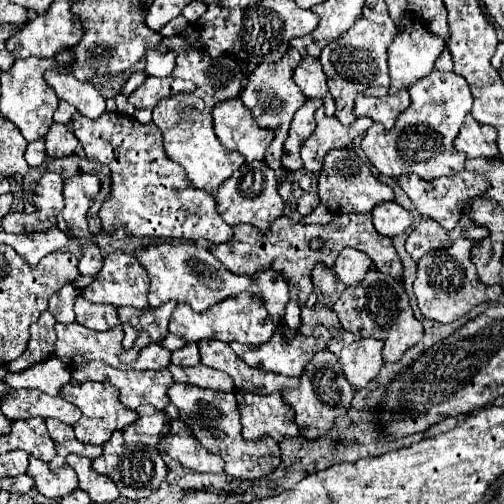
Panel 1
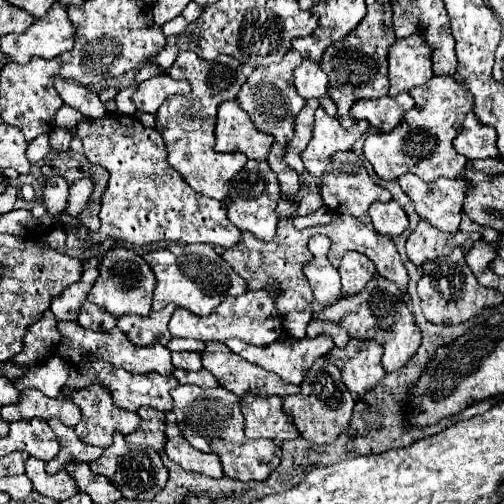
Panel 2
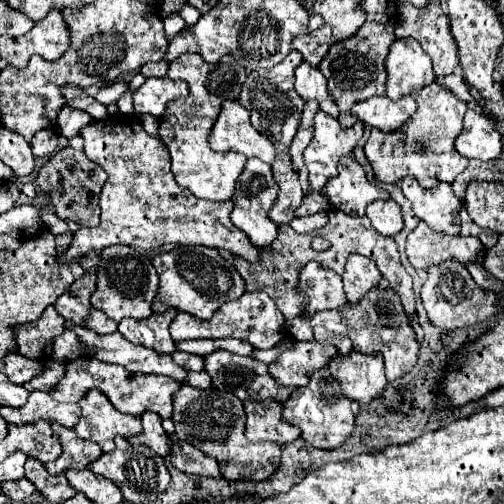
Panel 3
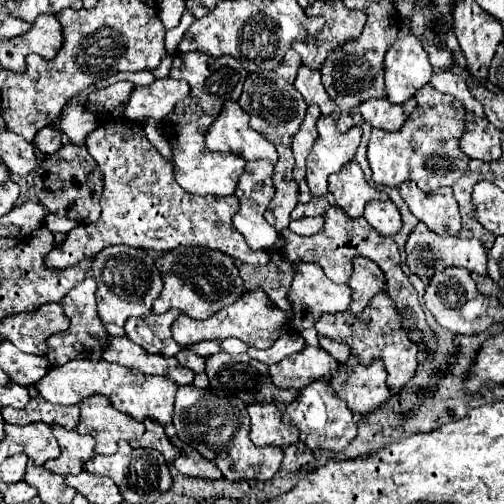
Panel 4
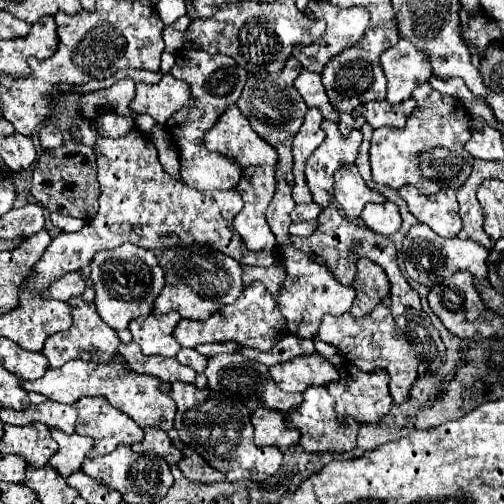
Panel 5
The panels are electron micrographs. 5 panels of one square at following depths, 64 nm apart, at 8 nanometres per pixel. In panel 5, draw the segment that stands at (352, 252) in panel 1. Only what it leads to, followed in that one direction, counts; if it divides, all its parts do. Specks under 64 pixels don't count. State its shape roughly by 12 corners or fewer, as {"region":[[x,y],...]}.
{"region":[[356,260],[356,298],[350,312],[362,318],[388,296],[384,270]]}

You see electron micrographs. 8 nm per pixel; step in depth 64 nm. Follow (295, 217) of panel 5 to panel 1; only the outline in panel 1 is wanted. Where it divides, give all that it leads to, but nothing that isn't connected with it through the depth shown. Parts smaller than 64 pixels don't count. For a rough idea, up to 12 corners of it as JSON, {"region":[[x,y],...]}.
{"region":[[304,192],[298,200],[298,212],[308,216],[318,204],[316,192]]}

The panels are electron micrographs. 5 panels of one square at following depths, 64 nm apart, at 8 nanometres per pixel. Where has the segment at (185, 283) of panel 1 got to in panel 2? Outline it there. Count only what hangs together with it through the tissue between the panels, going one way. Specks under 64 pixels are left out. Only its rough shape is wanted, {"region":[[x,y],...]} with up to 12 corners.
{"region":[[208,244],[142,258],[156,276],[152,310],[174,302],[208,316],[248,290]]}

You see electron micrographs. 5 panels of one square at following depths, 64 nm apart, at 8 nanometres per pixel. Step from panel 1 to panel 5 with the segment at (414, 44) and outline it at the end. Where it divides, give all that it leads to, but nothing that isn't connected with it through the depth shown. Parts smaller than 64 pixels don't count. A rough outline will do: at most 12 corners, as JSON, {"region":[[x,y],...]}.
{"region":[[408,38],[384,52],[390,104],[428,82],[432,66]]}

